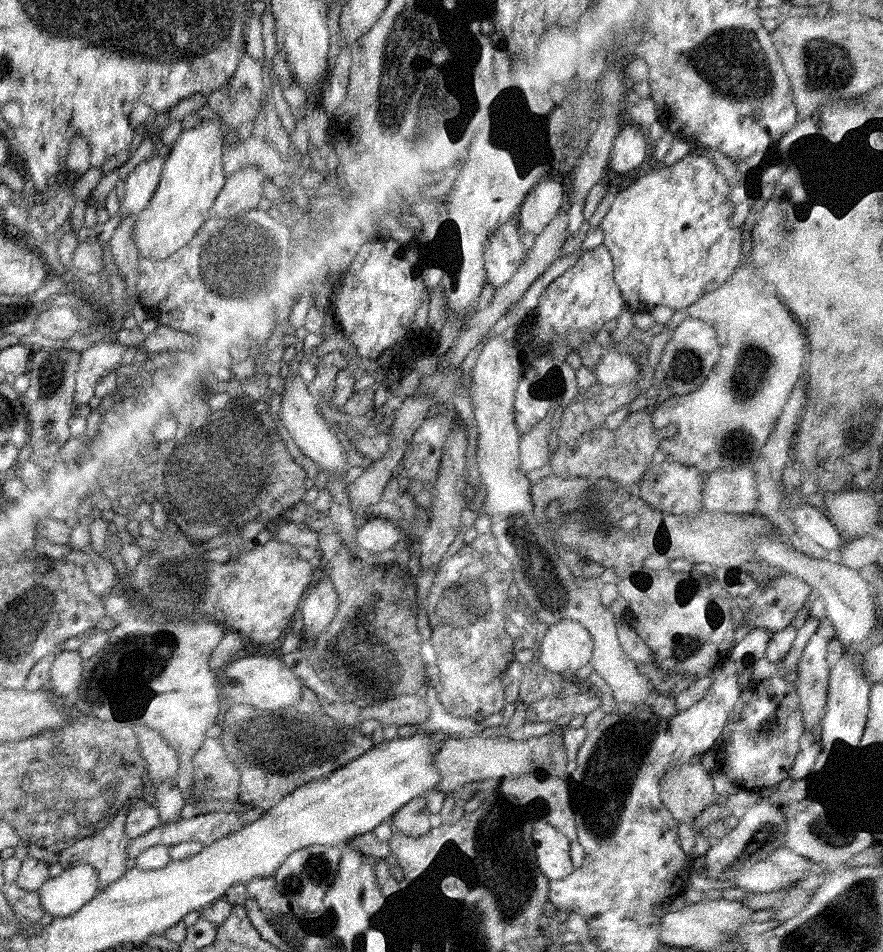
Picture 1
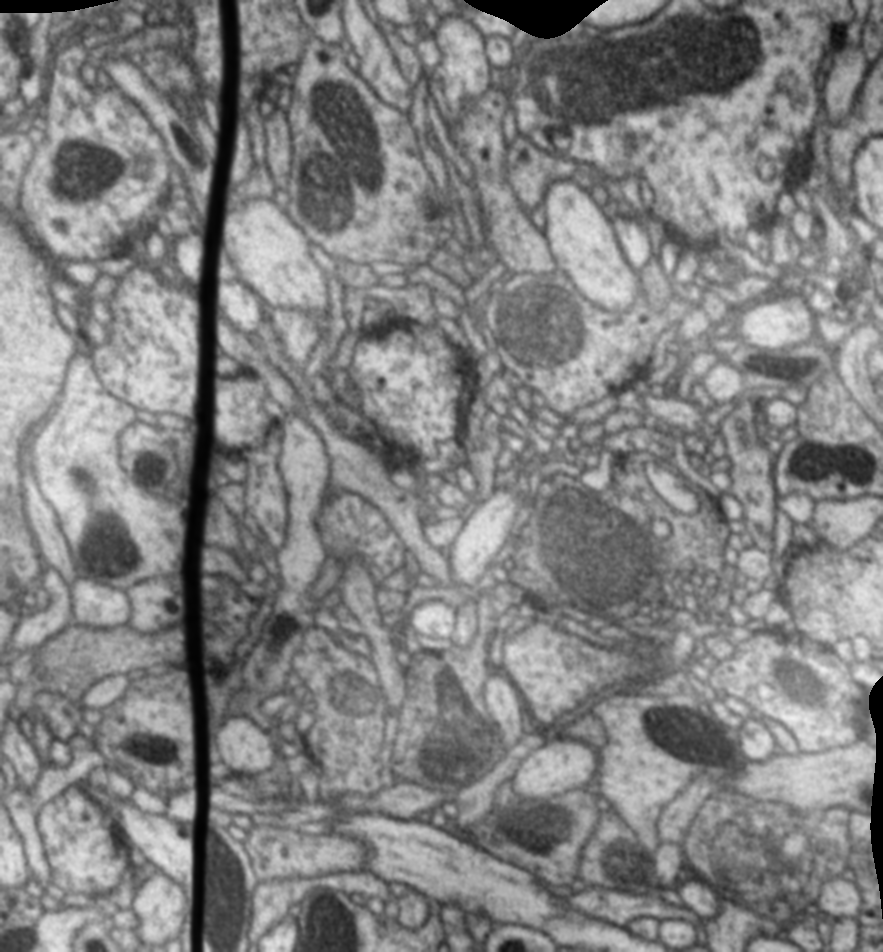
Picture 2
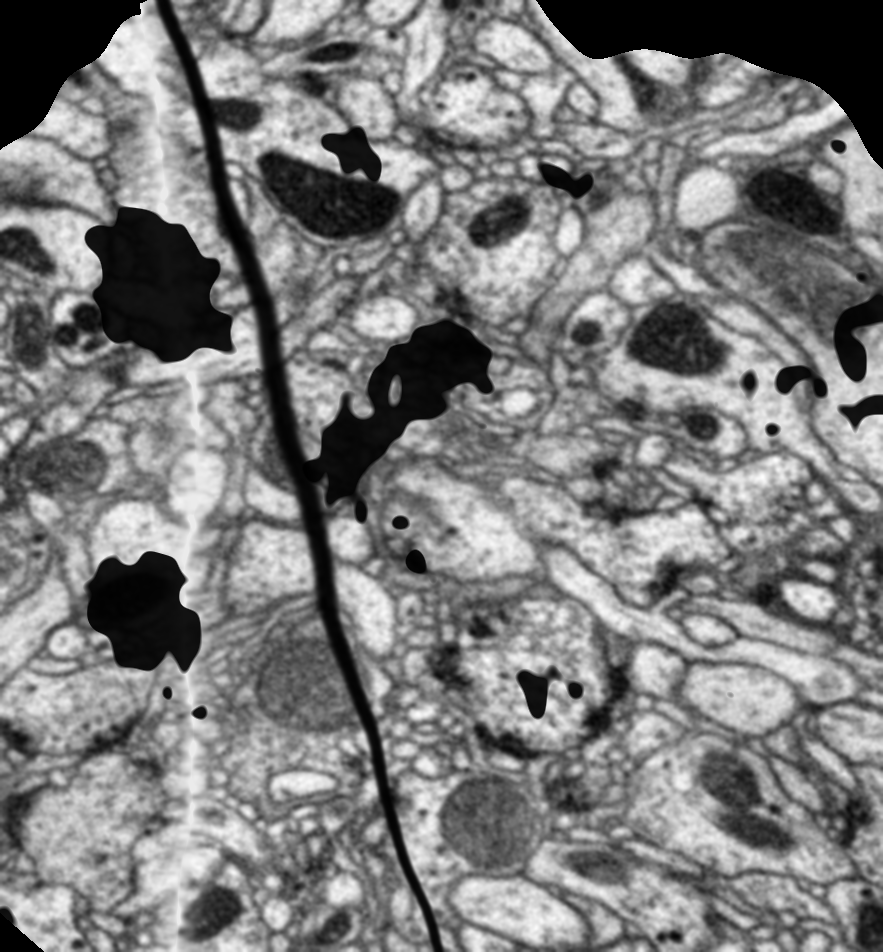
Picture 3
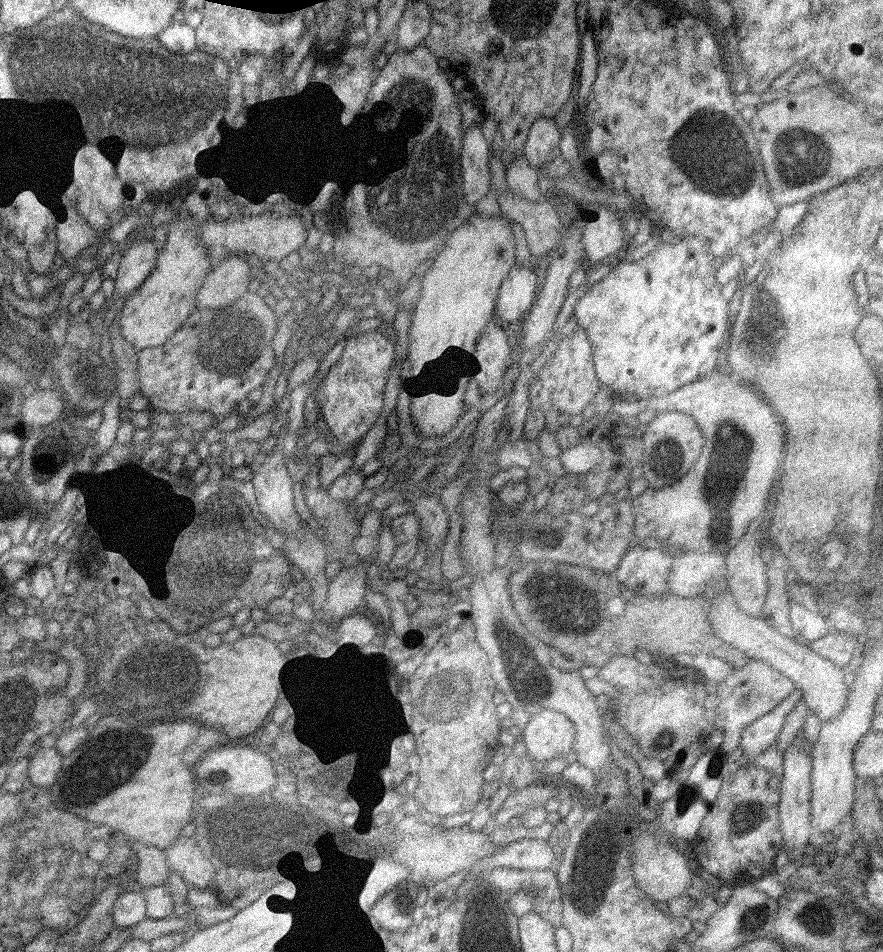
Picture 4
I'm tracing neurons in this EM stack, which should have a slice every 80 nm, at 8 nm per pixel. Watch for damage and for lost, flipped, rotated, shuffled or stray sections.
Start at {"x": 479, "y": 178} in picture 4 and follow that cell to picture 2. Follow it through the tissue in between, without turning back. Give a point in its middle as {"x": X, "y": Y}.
{"x": 279, "y": 152}

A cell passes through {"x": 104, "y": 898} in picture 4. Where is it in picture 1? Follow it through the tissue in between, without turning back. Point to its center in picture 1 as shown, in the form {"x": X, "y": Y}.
{"x": 107, "y": 851}

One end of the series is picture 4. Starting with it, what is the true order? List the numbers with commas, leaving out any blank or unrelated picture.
4, 1, 2, 3

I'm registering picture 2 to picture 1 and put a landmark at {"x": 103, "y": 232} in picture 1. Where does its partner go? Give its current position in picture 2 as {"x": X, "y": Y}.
{"x": 678, "y": 291}

